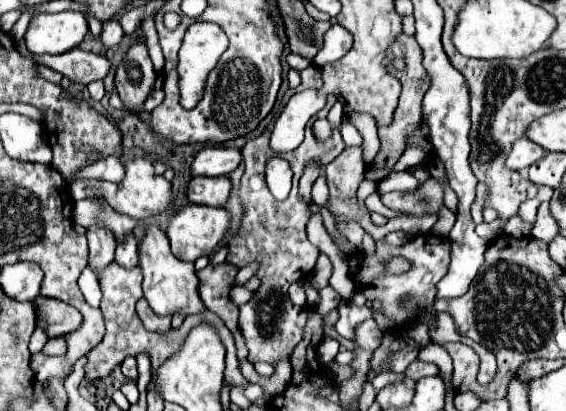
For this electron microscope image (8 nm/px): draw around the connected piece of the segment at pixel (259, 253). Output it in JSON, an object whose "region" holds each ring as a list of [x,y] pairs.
{"region":[[[310,65],[308,69],[300,71],[301,84],[296,89],[289,89],[282,98],[279,110],[274,114],[272,122],[267,126],[265,131],[256,137],[250,139],[244,149],[244,163],[246,163],[246,171],[242,177],[242,187],[240,187],[240,199],[244,203],[246,215],[242,219],[242,229],[238,231],[238,235],[228,243],[228,257],[226,261],[232,263],[236,269],[242,269],[250,263],[258,263],[258,271],[256,277],[260,279],[260,287],[254,291],[252,299],[240,307],[240,331],[246,339],[246,347],[248,347],[248,361],[256,363],[256,361],[264,361],[270,365],[276,365],[282,359],[288,359],[292,355],[292,349],[302,341],[302,333],[304,333],[304,325],[308,321],[308,309],[306,307],[298,307],[290,301],[288,297],[288,287],[294,281],[300,281],[302,277],[306,277],[308,273],[312,273],[316,259],[318,259],[318,249],[308,241],[306,237],[306,223],[310,219],[308,215],[308,205],[300,205],[300,201],[296,199],[296,191],[298,191],[298,179],[302,177],[302,171],[306,169],[308,163],[317,163],[325,166],[334,161],[336,155],[342,153],[344,149],[344,141],[339,129],[335,129],[329,139],[318,141],[312,135],[312,123],[320,117],[326,117],[330,107],[336,103],[336,97],[328,95],[328,99],[332,99],[320,113],[316,113],[316,117],[312,117],[308,121],[306,127],[306,139],[304,143],[290,151],[290,153],[282,153],[284,159],[290,161],[290,167],[294,171],[294,181],[292,181],[292,191],[290,197],[286,201],[276,201],[272,197],[272,193],[266,187],[264,181],[264,165],[268,159],[273,157],[275,153],[269,147],[269,137],[271,135],[274,122],[279,117],[282,109],[288,103],[289,99],[294,95],[294,90],[305,90],[308,87],[322,87],[322,77],[320,77],[320,69],[316,65]]]}

